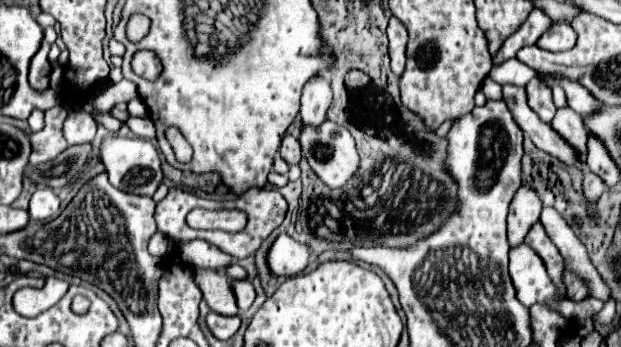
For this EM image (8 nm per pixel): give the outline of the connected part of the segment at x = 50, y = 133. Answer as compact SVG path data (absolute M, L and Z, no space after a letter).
M62 106L45 111L44 130L30 134L30 144L32 144L30 164L32 166L38 166L46 160L52 160L64 148L68 148L68 142L62 136L62 125L67 116L68 112Z

